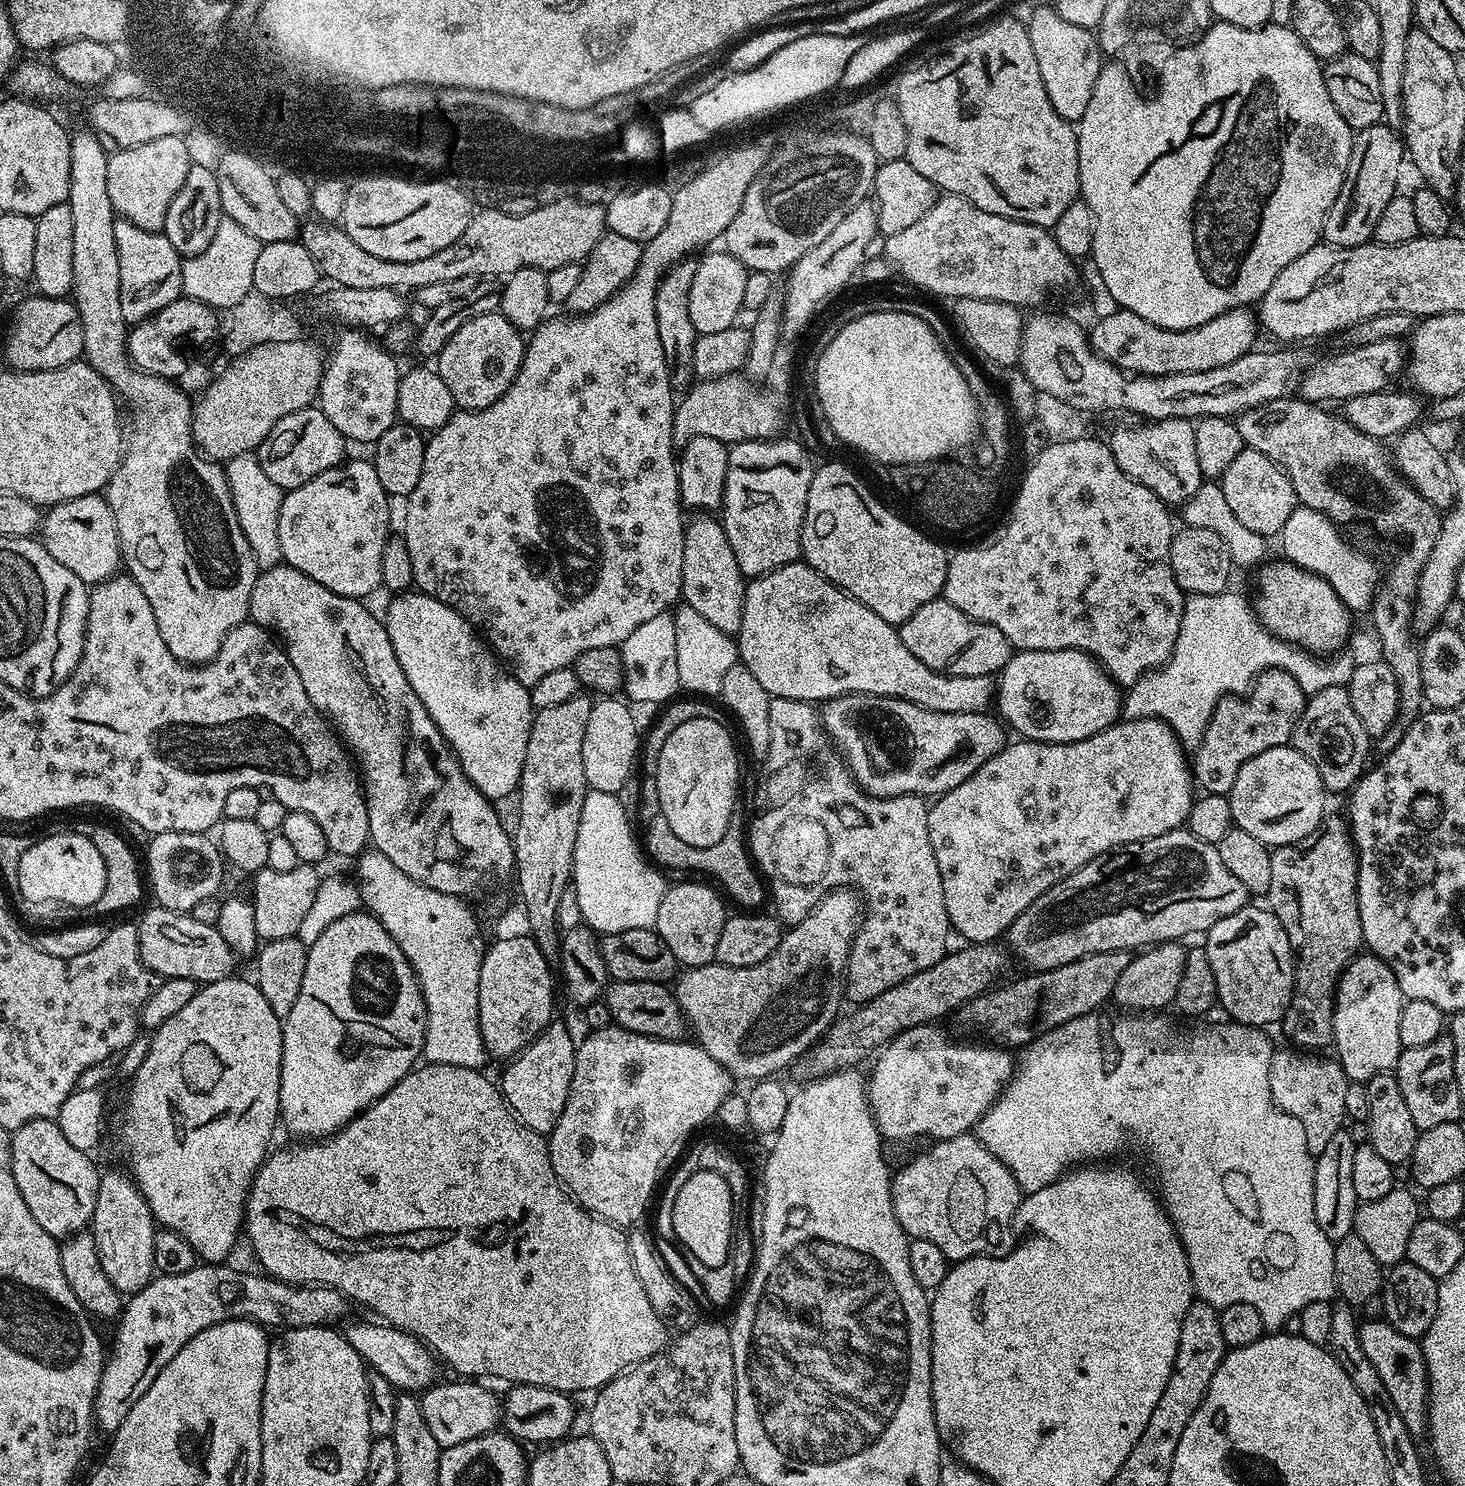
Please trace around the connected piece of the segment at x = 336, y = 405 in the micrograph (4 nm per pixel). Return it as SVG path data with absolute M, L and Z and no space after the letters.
M344 330L336 340L336 349L327 357L324 377L320 383L318 407L338 426L345 441L357 440L371 445L390 426L397 423L398 386L402 368L396 365L397 357L383 343L371 340L371 335L360 330Z

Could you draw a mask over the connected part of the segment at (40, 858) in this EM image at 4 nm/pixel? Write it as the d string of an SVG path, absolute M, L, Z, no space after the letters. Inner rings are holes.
M56 832L53 836L40 836L36 844L23 854L16 867L15 891L20 891L24 900L32 904L69 904L72 908L91 909L98 898L102 898L102 890L106 890L106 866L102 854L94 847L91 835L80 832Z

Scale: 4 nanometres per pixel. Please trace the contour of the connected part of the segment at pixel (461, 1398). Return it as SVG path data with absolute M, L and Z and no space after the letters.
M452 1378L449 1384L440 1383L423 1389L419 1402L422 1418L426 1418L426 1426L430 1426L430 1434L438 1438L441 1449L458 1446L462 1442L470 1442L470 1438L497 1431L502 1420L502 1404L490 1389L480 1385L483 1383L468 1378Z

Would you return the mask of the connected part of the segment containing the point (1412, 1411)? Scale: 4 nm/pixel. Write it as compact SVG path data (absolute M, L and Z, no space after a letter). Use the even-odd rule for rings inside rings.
M1383 1318L1363 1321L1360 1324L1360 1341L1362 1350L1366 1350L1366 1358L1370 1358L1374 1370L1378 1370L1378 1378L1382 1378L1386 1385L1398 1414L1402 1414L1402 1422L1406 1422L1413 1437L1423 1437L1428 1427L1428 1371L1421 1341L1398 1334L1398 1330Z

